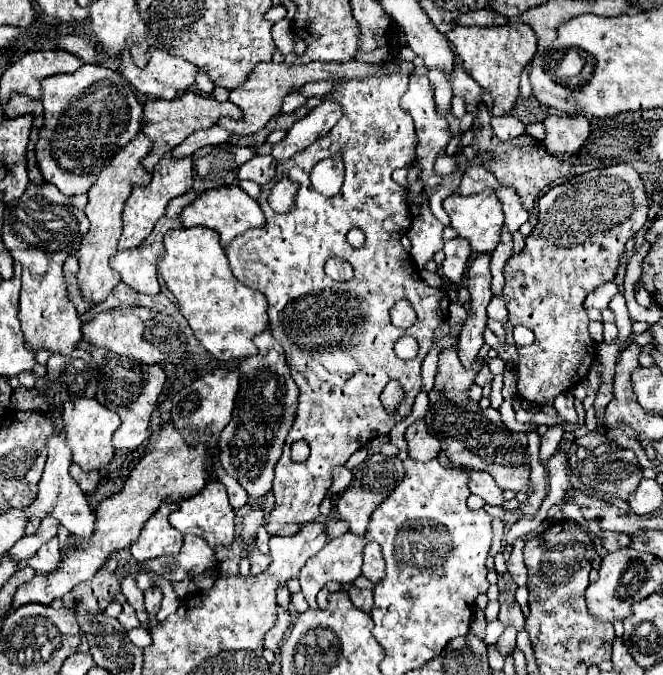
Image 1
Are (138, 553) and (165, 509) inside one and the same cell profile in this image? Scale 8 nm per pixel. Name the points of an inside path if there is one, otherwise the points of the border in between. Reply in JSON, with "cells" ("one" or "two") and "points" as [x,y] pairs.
{"cells":"one","points":[[155,532]]}

